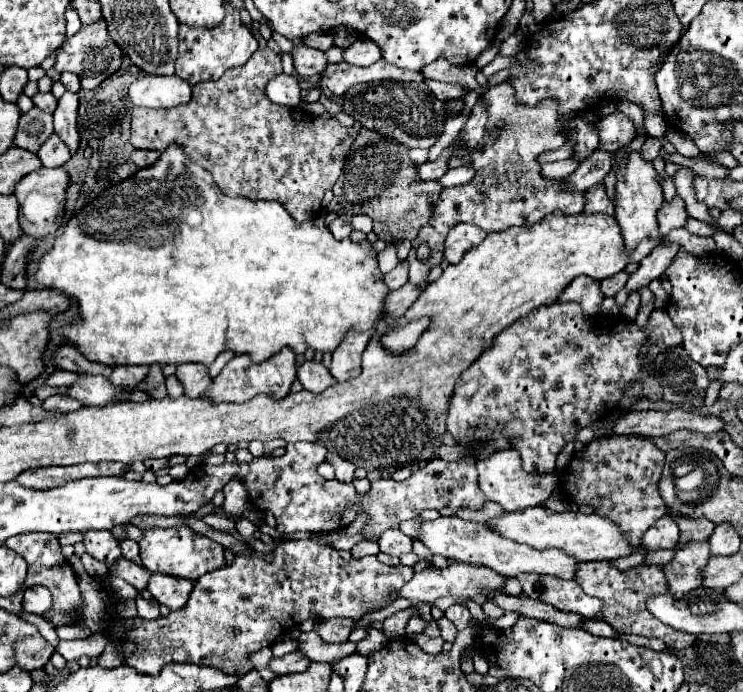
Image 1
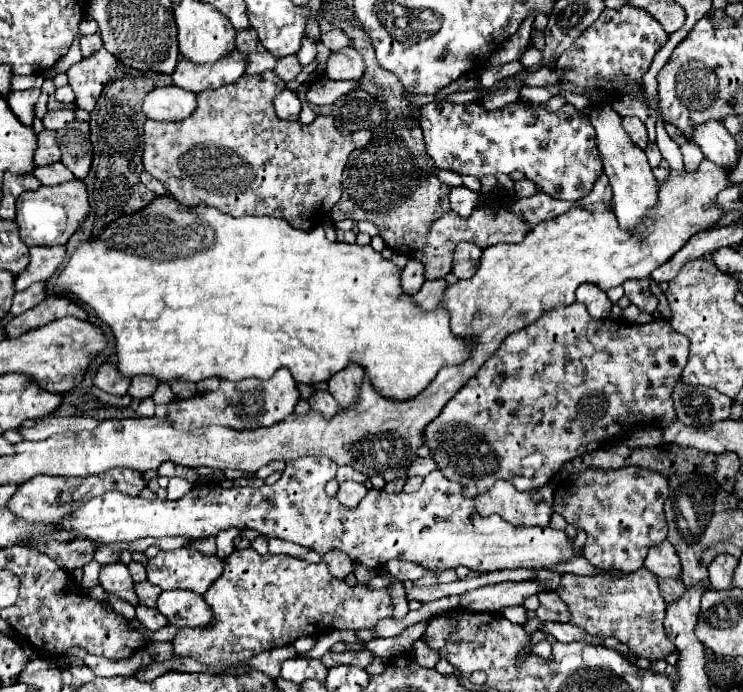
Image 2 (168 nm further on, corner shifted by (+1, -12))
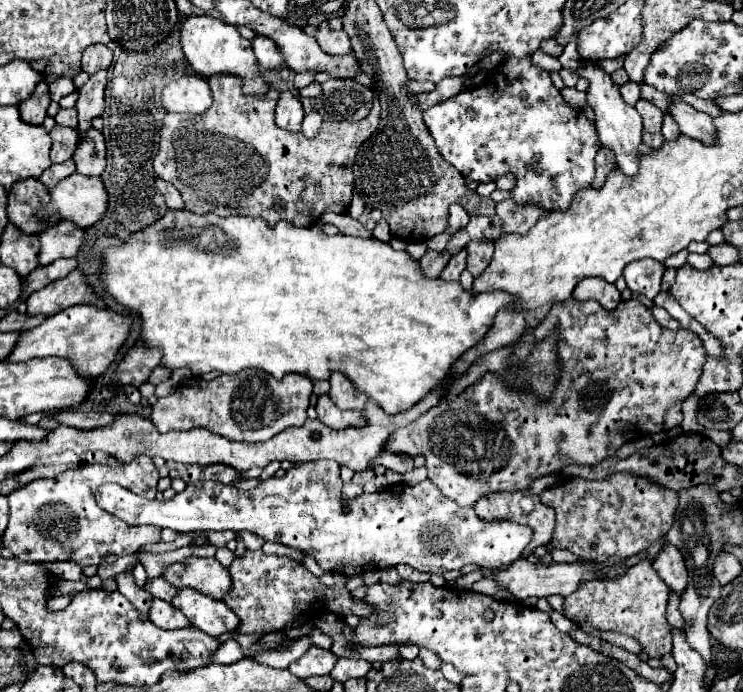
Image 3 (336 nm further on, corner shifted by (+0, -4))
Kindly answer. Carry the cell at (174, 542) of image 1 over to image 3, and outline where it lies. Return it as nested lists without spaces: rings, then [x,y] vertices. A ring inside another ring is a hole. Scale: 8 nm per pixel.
[[[195,558],[185,562],[175,562],[165,568],[163,578],[175,588],[195,588],[215,600],[223,600],[231,588],[231,576],[217,558]]]

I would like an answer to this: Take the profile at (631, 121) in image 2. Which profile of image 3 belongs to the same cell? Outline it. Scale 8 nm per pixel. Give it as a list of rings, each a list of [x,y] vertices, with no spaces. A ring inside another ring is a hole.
[[[639,100],[639,102],[635,104],[635,108],[637,108],[637,112],[641,114],[641,118],[643,118],[643,128],[645,128],[647,132],[651,132],[651,134],[661,132],[661,122],[663,122],[665,112],[661,112],[657,106],[653,106],[653,104],[647,102],[647,100]]]

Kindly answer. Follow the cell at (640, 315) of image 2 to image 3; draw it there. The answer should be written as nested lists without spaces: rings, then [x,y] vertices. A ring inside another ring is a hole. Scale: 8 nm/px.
[[[653,306],[651,308],[651,314],[653,314],[653,318],[657,320],[657,322],[661,322],[665,328],[671,328],[671,330],[679,330],[681,326],[679,326],[679,322],[677,320],[673,320],[663,308],[659,308],[659,306]]]

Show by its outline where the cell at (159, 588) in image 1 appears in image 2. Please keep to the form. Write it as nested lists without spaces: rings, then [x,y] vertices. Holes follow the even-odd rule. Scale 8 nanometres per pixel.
[[[166,590],[158,598],[158,610],[176,628],[208,628],[214,622],[204,598],[190,590]]]

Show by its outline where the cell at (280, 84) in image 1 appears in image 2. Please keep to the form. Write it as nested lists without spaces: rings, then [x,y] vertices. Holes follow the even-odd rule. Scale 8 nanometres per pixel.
[[[292,90],[280,92],[274,100],[274,106],[276,106],[276,114],[280,120],[298,120],[298,114],[302,108],[298,96]]]

